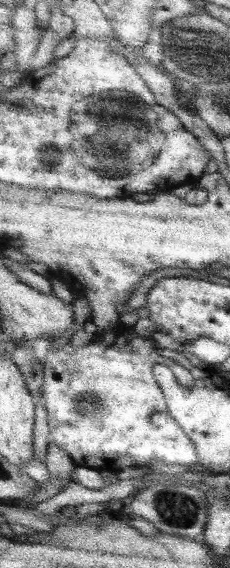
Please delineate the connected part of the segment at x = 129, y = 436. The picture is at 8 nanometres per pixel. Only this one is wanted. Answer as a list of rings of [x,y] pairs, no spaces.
[[[122,323],[114,332],[94,335],[88,345],[73,348],[66,344],[61,349],[52,345],[44,362],[44,396],[50,440],[64,448],[79,467],[118,472],[131,466],[149,467],[151,460],[165,464],[195,464],[200,462],[196,443],[181,428],[168,409],[164,391],[157,382],[154,367],[161,356],[157,343],[151,337],[137,335],[132,327]]]

